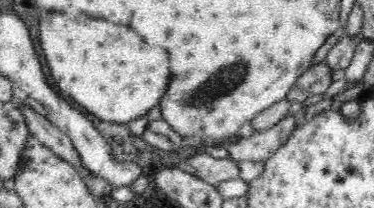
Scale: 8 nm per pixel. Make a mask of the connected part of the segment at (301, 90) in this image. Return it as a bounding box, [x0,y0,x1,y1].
[286,60,332,102]

